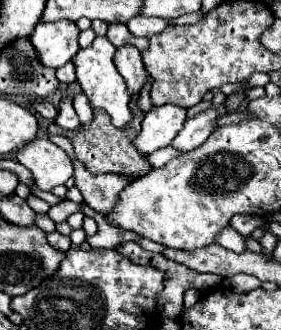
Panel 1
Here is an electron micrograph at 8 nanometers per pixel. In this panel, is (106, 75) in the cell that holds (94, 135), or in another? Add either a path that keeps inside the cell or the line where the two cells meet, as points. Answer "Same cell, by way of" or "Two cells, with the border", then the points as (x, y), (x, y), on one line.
Two cells, with the border (94, 110), (106, 112), (107, 116), (110, 116), (114, 127), (128, 129), (134, 120), (134, 112), (131, 108), (132, 96)

